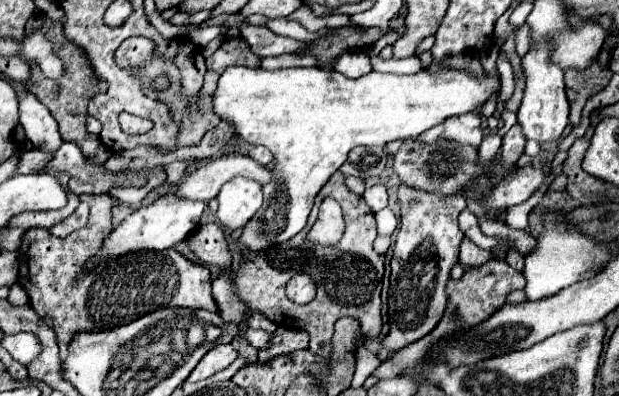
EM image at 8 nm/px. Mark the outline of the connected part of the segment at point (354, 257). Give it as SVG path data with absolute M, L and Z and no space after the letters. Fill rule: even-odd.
M336 171L330 181L324 185L324 189L316 197L316 207L324 197L334 197L340 201L342 211L344 211L344 221L346 221L346 231L342 241L332 247L332 249L320 249L318 245L306 241L306 233L312 227L308 225L290 241L282 245L268 247L266 251L260 251L258 255L252 257L250 249L244 249L246 255L240 259L240 267L236 273L236 287L238 295L242 301L246 301L252 309L262 311L268 319L272 319L280 327L292 327L292 329L304 329L310 333L310 351L314 355L330 355L332 347L332 333L334 333L334 323L340 317L356 317L362 323L362 331L368 339L376 339L382 331L382 301L380 301L380 291L382 291L382 277L384 277L384 255L376 253L372 243L376 239L376 219L372 209L366 205L362 195L352 193L344 185L344 175ZM296 273L308 273L314 277L318 285L318 295L312 303L308 305L296 305L286 299L284 287L288 279Z

